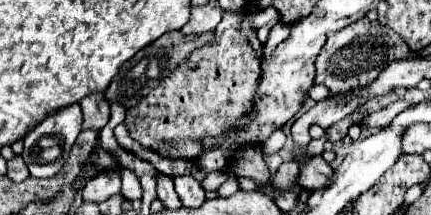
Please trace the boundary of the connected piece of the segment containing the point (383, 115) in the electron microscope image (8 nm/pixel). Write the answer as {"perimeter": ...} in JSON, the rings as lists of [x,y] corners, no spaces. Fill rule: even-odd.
{"perimeter":[[[398,100],[398,102],[390,104],[390,106],[386,106],[386,108],[382,108],[382,110],[374,112],[372,116],[368,116],[368,118],[366,118],[366,122],[364,122],[364,126],[378,126],[378,128],[386,128],[386,126],[394,120],[394,116],[398,116],[400,112],[404,112],[404,108],[412,108],[412,104],[414,104],[414,102]]]}

